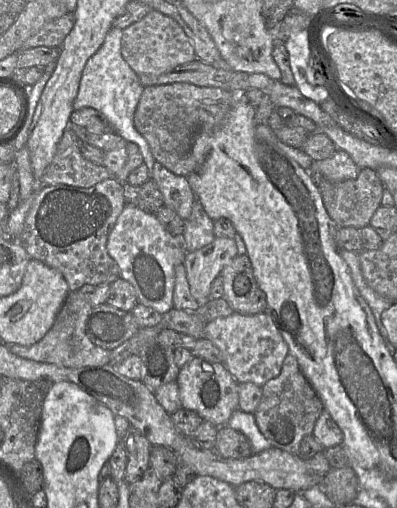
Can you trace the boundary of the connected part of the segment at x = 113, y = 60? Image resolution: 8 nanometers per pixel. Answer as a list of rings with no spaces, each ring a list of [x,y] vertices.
[[[112,27],[107,33],[99,50],[87,61],[79,85],[78,94],[74,100],[74,110],[91,107],[100,111],[111,122],[115,133],[127,142],[136,143],[148,167],[150,179],[156,160],[146,139],[137,131],[134,125],[134,115],[139,100],[144,91],[139,75],[129,66],[121,54],[121,39],[123,30]]]

